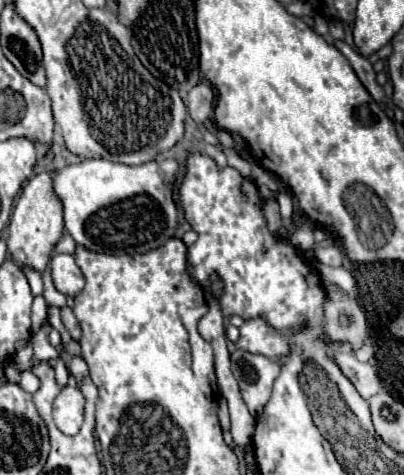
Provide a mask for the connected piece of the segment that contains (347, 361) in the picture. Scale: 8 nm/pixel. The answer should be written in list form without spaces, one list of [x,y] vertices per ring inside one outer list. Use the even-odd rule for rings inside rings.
[[[347,352],[337,354],[335,362],[339,362],[339,368],[343,370],[343,374],[353,382],[353,386],[365,400],[369,400],[381,390],[381,382],[373,372],[371,364],[363,364],[353,354],[347,354]]]

